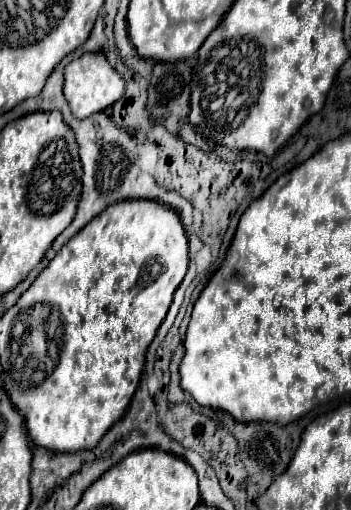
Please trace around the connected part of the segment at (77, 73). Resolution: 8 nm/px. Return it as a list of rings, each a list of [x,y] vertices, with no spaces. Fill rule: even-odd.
[[[102,51],[84,53],[80,59],[70,61],[64,69],[64,77],[66,77],[64,97],[70,103],[74,117],[78,117],[78,119],[86,119],[92,113],[108,109],[110,105],[114,105],[114,101],[118,101],[122,97],[124,87],[126,87],[126,81],[110,67],[110,63]]]

